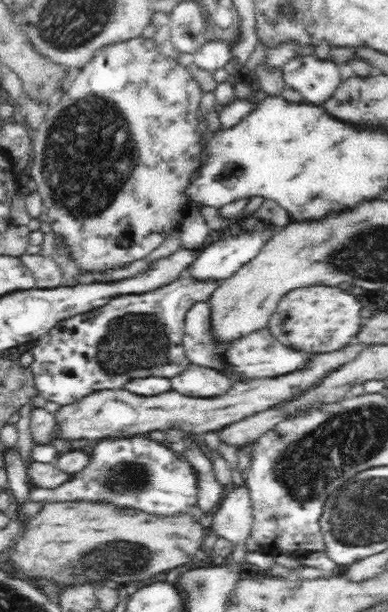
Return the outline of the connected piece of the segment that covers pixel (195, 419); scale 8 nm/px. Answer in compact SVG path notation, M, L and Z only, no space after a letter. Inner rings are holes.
M348 343L332 352L314 353L299 369L277 377L235 381L226 394L216 398L188 397L180 393L176 394L174 390L154 396L138 396L123 388L99 390L84 396L78 402L61 406L53 414L54 418L58 419L58 427L61 430L58 439L62 439L64 444L80 439L122 439L139 433L166 431L167 428L172 427L180 427L186 433L196 436L210 431L217 432L236 422L242 422L244 418L250 418L280 403L291 401L301 395L304 390L318 384L326 374L356 360L364 348L365 345L362 343Z

